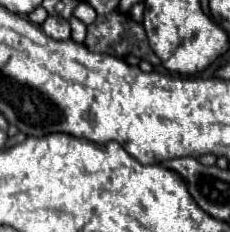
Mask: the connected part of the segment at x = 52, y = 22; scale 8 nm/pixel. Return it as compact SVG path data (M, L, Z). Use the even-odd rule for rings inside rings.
M48 16L42 24L42 30L56 38L56 40L66 40L70 38L70 24L64 20L64 18L58 18L58 16Z

